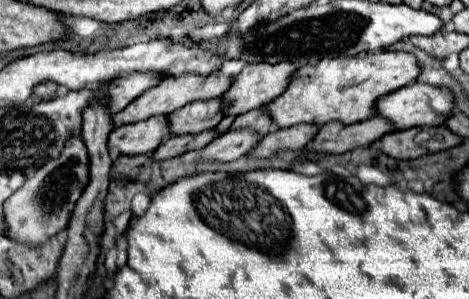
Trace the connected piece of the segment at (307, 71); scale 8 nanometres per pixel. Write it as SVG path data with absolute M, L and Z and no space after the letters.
M396 51L320 59L318 65L300 65L290 77L290 83L284 93L278 95L274 101L266 103L262 109L280 129L298 123L326 125L330 121L350 125L374 117L376 99L412 83L418 73L420 69L416 65L416 59L408 53Z

